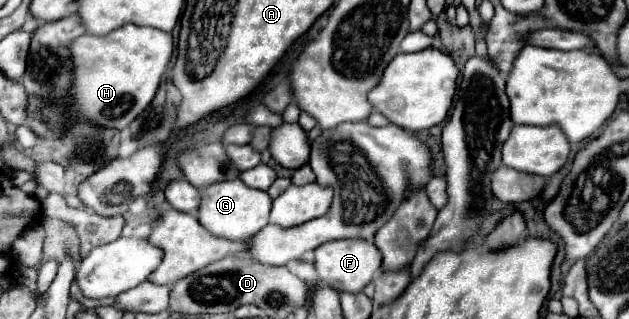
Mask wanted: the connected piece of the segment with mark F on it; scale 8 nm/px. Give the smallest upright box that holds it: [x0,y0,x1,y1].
[314,238,382,292]

